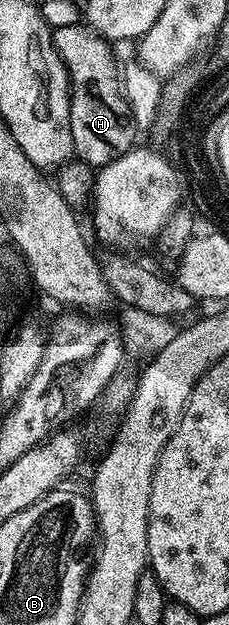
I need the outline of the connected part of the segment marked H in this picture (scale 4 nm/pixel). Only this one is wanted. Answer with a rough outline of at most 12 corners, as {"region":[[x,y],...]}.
{"region":[[54,27],[75,156],[97,169],[135,146],[107,40]]}

